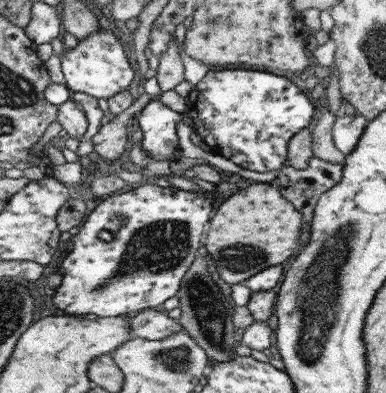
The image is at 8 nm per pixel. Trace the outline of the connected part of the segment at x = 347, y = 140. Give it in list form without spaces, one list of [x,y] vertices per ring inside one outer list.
[[[341,111],[336,114],[331,127],[331,138],[336,149],[344,156],[349,154],[356,145],[367,122],[367,119],[362,114],[357,117],[346,115]]]

